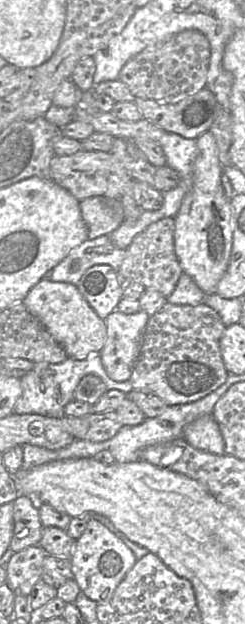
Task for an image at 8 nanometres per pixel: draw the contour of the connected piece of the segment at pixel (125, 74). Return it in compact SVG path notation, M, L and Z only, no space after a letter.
M184 30L128 60L120 71L119 80L135 97L176 104L206 87L209 61L208 38L198 30Z

